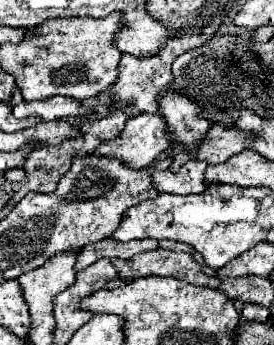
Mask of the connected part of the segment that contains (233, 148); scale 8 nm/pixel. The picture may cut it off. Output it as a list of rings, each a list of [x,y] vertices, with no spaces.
[[[212,124],[208,138],[198,150],[198,160],[206,160],[208,164],[222,164],[230,156],[246,150],[246,136],[238,132],[238,128],[222,128],[222,124]]]

